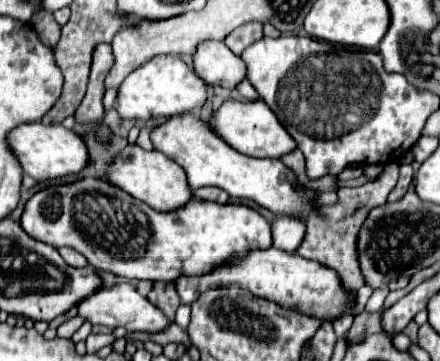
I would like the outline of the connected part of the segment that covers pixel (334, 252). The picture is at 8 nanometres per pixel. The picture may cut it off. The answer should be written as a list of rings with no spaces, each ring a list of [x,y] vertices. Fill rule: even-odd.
[[[388,163],[388,165],[384,165],[384,171],[378,179],[374,179],[362,187],[338,189],[338,201],[334,205],[320,207],[318,213],[312,213],[310,221],[306,221],[306,237],[304,237],[302,245],[296,249],[296,253],[300,257],[306,257],[310,261],[320,261],[322,265],[334,269],[342,277],[342,285],[346,285],[346,289],[358,291],[364,285],[360,265],[358,265],[358,255],[356,255],[358,229],[372,207],[386,203],[388,193],[396,187],[398,169],[400,169],[400,163]]]

